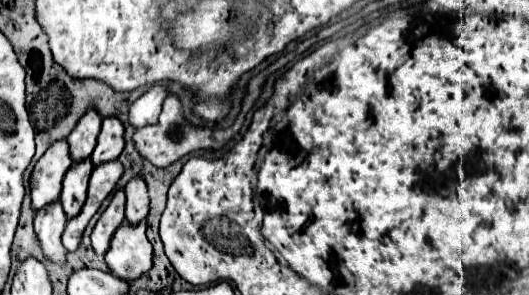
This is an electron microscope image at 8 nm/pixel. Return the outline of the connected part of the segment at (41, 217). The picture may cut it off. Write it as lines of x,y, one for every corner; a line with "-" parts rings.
55,201
49,209
35,215
35,235
43,249
45,259
55,265
65,265
65,247
61,245
61,233
65,229
67,217
61,209
61,203

